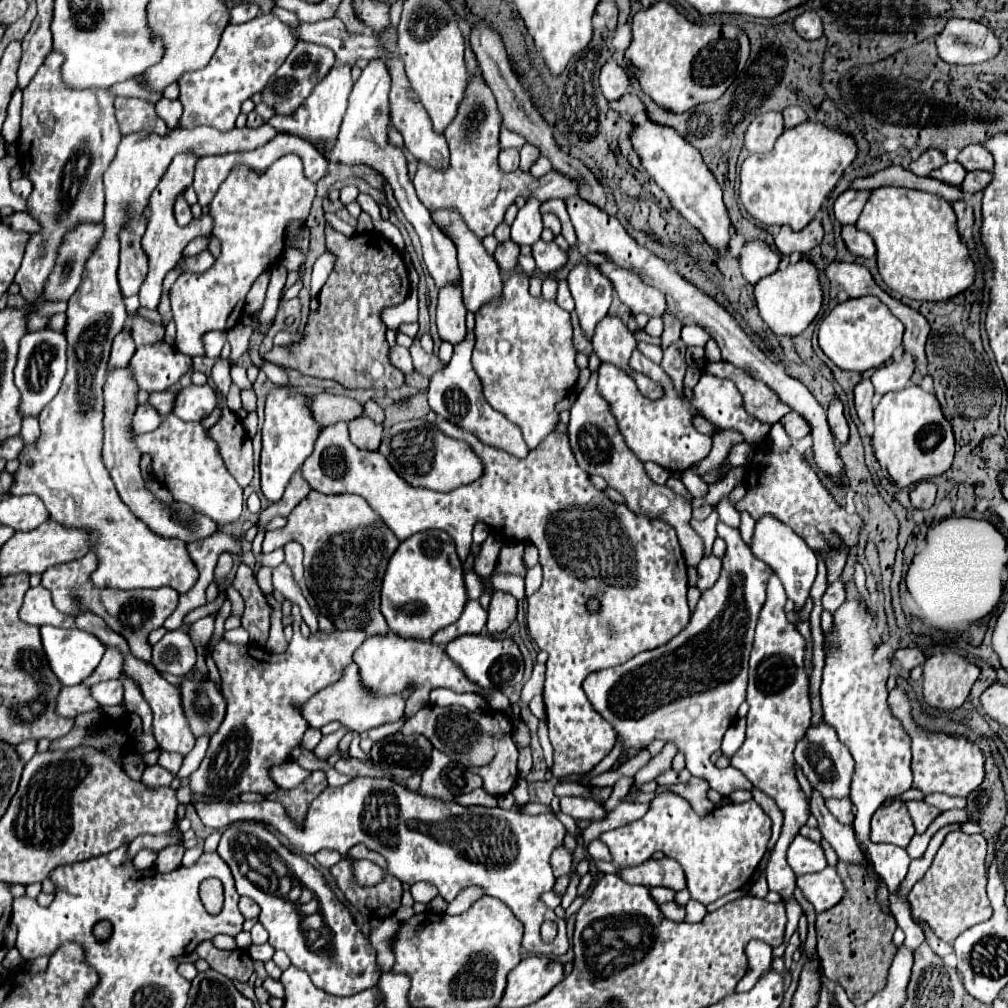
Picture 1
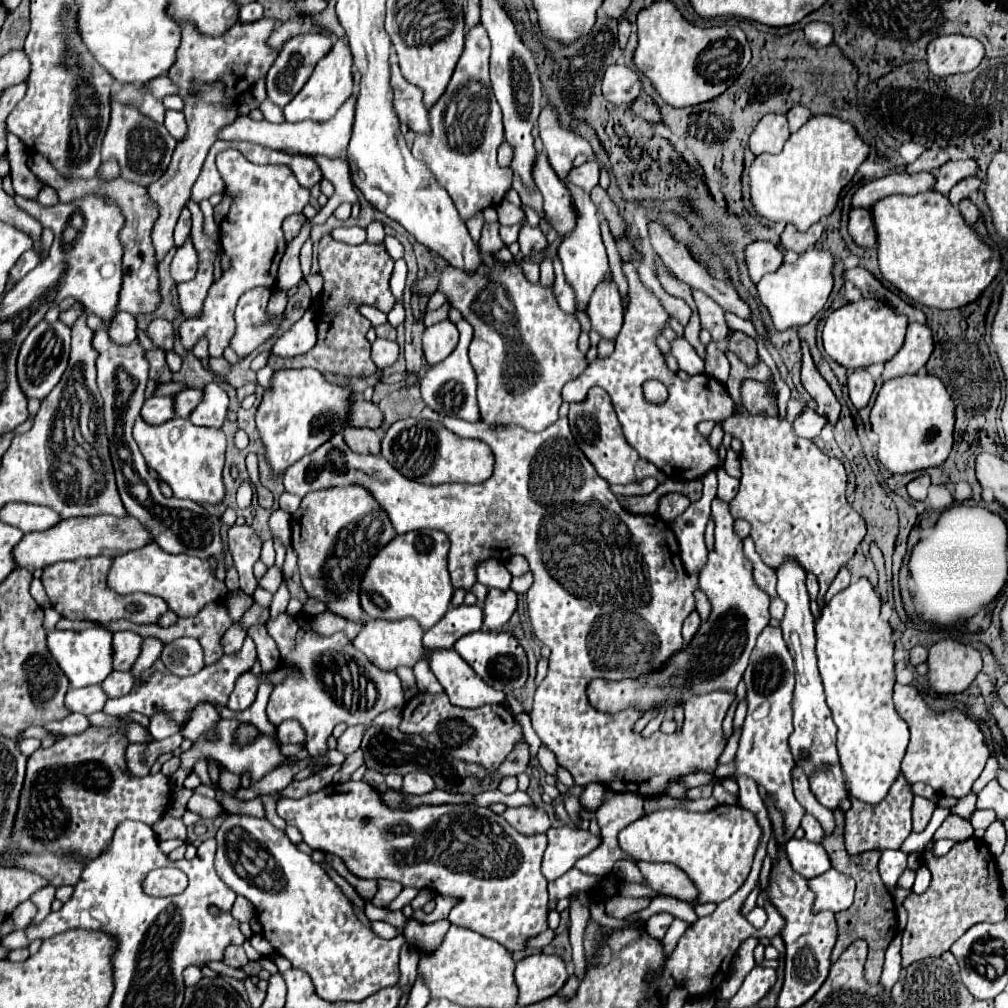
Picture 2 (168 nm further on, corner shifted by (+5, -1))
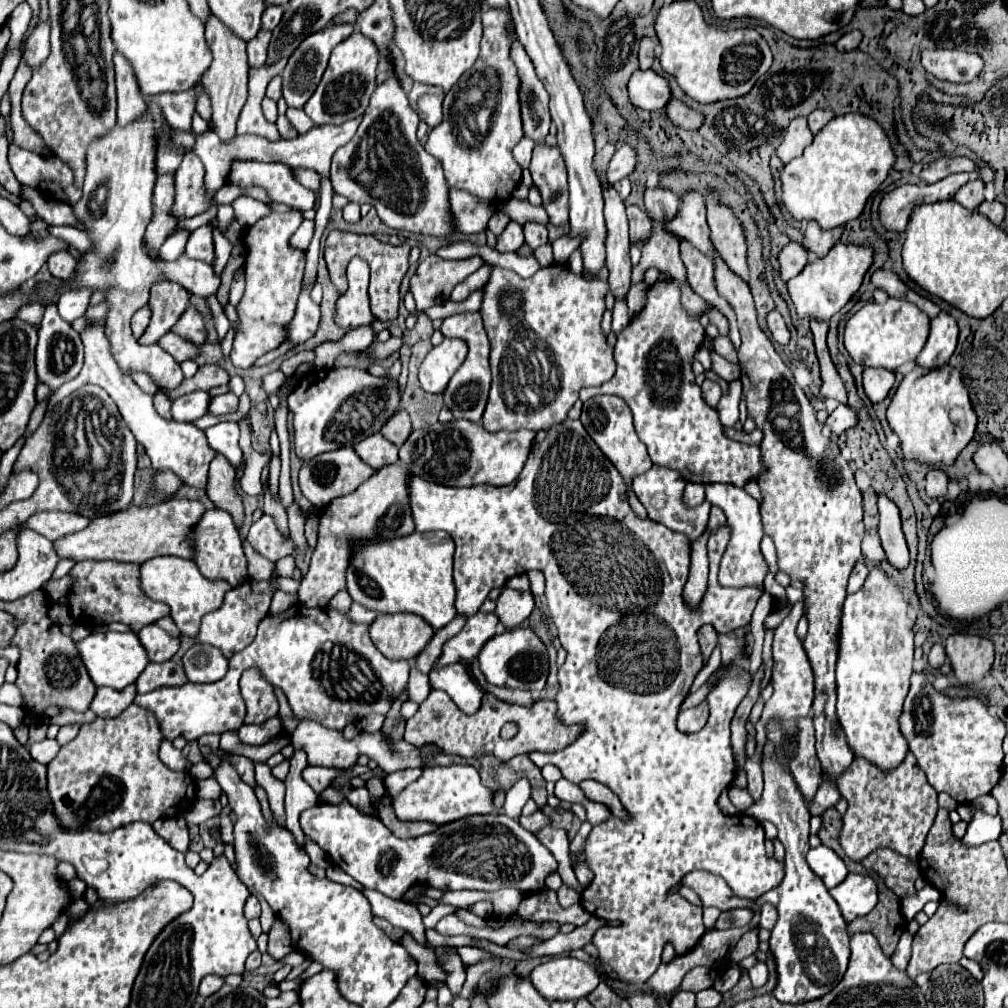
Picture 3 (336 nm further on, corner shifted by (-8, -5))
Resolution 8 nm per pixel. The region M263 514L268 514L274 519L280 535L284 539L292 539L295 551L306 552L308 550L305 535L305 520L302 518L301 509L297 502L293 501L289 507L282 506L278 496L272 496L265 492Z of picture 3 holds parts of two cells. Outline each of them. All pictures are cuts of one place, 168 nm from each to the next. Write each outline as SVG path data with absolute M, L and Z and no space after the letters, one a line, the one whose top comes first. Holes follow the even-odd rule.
M269 491L265 492L263 504L263 514L268 514L274 519L280 535L284 539L290 538L290 529L288 525L287 509L282 506L278 496L272 496Z
M293 501L287 507L288 525L290 529L290 539L294 543L295 551L306 552L308 550L305 535L305 520L302 518L301 509L297 502Z

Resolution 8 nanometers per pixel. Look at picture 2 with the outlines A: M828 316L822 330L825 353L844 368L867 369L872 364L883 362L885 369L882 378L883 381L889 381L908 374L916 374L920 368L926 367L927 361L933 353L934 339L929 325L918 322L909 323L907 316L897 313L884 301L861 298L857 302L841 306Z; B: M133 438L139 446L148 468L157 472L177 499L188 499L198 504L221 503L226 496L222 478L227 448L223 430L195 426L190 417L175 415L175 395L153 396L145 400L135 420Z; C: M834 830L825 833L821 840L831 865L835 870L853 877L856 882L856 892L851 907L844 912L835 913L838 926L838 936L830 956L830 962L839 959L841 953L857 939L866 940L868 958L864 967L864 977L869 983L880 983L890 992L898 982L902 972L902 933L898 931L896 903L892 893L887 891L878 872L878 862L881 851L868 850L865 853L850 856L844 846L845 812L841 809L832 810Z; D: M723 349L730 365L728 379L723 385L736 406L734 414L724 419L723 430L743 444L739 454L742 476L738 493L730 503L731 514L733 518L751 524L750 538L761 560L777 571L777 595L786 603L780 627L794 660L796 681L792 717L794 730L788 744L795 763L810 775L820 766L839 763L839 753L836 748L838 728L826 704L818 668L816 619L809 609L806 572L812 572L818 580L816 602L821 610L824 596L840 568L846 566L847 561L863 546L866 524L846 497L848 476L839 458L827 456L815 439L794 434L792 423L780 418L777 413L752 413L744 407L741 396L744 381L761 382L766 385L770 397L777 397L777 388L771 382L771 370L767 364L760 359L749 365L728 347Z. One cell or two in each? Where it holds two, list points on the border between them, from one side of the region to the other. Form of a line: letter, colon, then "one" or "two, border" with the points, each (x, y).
A: two, border (910, 323), (906, 327), (902, 345), (888, 360), (883, 362)
B: two, border (139, 415), (147, 422), (154, 424), (164, 422), (170, 417), (175, 416)
C: two, border (898, 931), (890, 939), (884, 951), (879, 977), (880, 982)
D: two, border (775, 570), (788, 558), (791, 558), (806, 571)

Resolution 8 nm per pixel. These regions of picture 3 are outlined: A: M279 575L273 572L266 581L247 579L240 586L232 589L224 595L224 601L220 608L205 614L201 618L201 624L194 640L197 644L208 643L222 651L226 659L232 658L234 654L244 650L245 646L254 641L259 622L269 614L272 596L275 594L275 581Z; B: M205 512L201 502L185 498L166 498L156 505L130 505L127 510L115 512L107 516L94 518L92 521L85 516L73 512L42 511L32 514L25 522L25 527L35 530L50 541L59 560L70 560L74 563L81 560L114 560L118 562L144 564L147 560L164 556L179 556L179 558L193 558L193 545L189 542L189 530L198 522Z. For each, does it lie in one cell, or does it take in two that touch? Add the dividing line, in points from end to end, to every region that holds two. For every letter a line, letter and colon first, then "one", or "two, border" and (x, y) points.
A: one
B: two, border (90, 520), (78, 531), (67, 533), (53, 541)

